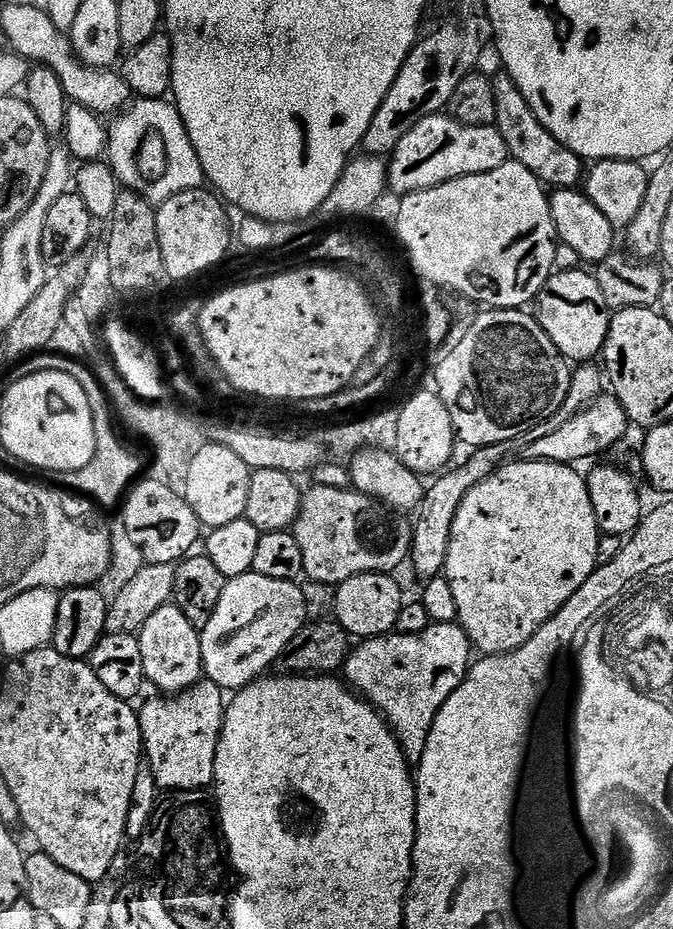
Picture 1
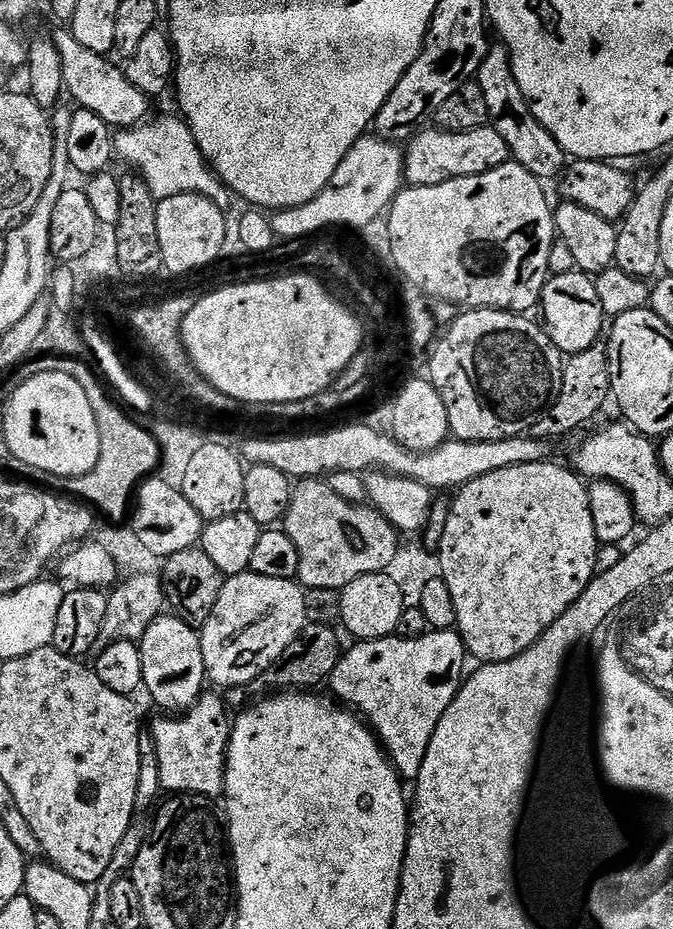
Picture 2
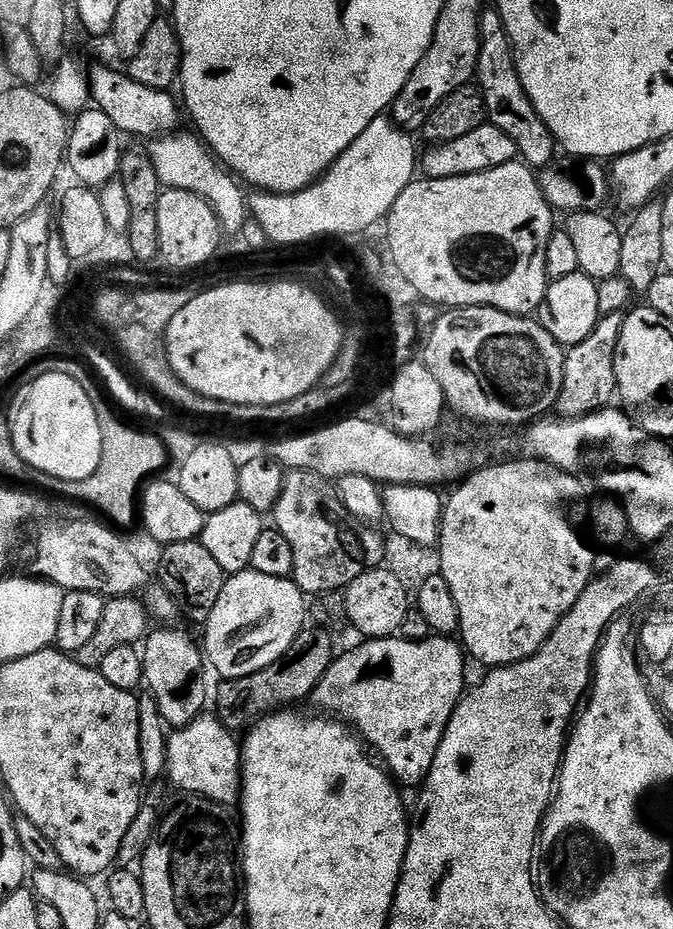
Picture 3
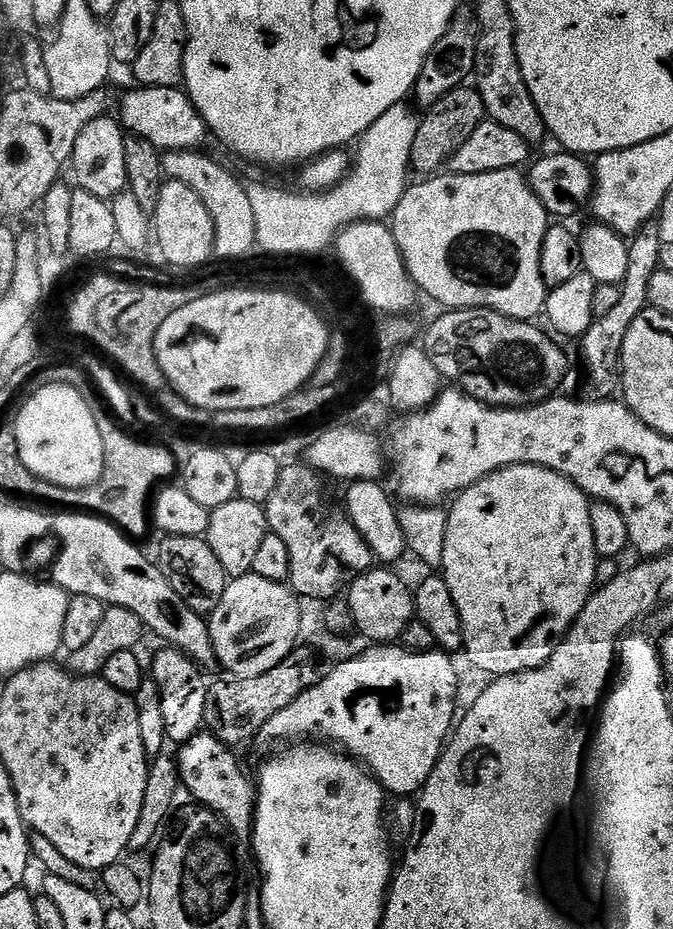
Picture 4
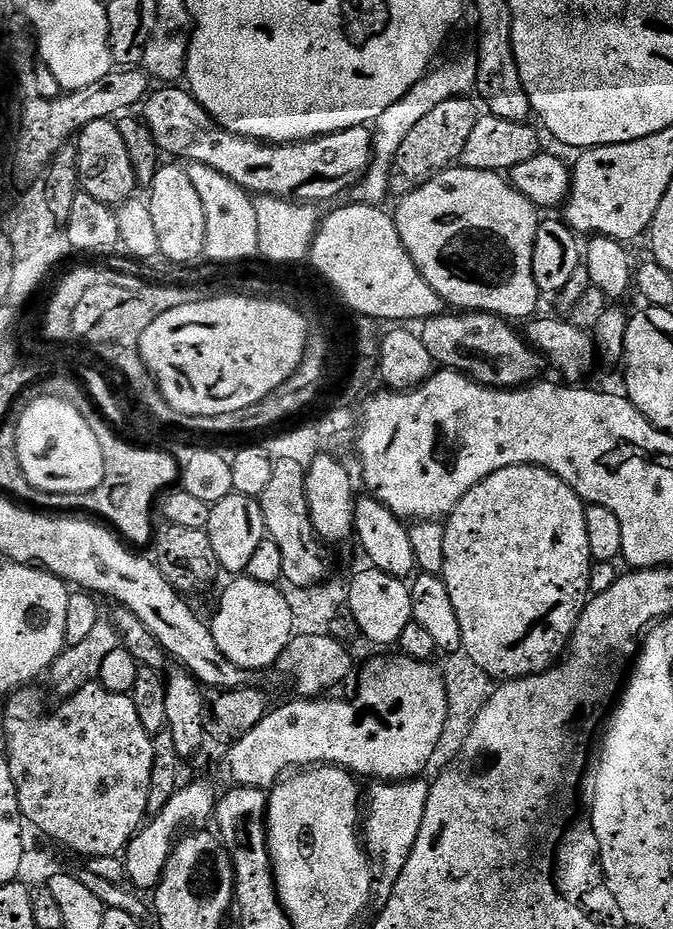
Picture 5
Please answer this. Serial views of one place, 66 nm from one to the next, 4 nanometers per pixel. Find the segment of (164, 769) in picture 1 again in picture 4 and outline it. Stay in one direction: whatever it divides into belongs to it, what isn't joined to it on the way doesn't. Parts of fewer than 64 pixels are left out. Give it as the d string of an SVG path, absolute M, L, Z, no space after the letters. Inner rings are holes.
M202 730L194 738L179 745L178 761L180 783L195 803L203 804L216 813L237 841L251 841L252 827L256 821L257 785L248 781L240 760L229 745L223 744L214 733Z

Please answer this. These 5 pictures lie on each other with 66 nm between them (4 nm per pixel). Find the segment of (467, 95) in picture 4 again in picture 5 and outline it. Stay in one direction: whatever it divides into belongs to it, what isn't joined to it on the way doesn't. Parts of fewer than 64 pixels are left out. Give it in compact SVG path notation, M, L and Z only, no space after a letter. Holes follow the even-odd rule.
M459 96L438 102L438 106L434 106L434 110L430 110L430 114L426 114L426 118L422 118L422 122L418 122L418 126L414 126L410 134L406 134L402 146L398 148L392 178L391 191L395 195L397 192L397 197L406 197L414 190L426 186L426 182L459 161L462 150L466 150L466 142L482 115L477 101L473 100L468 96Z

